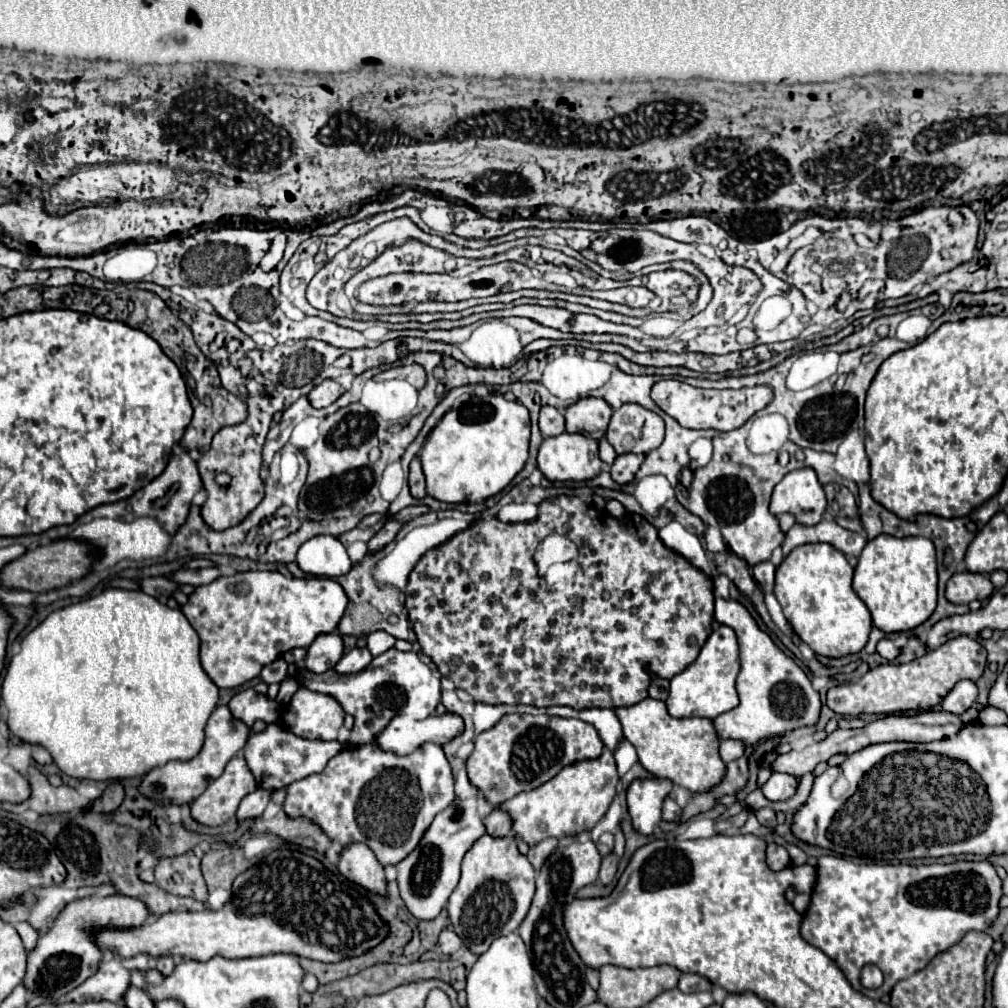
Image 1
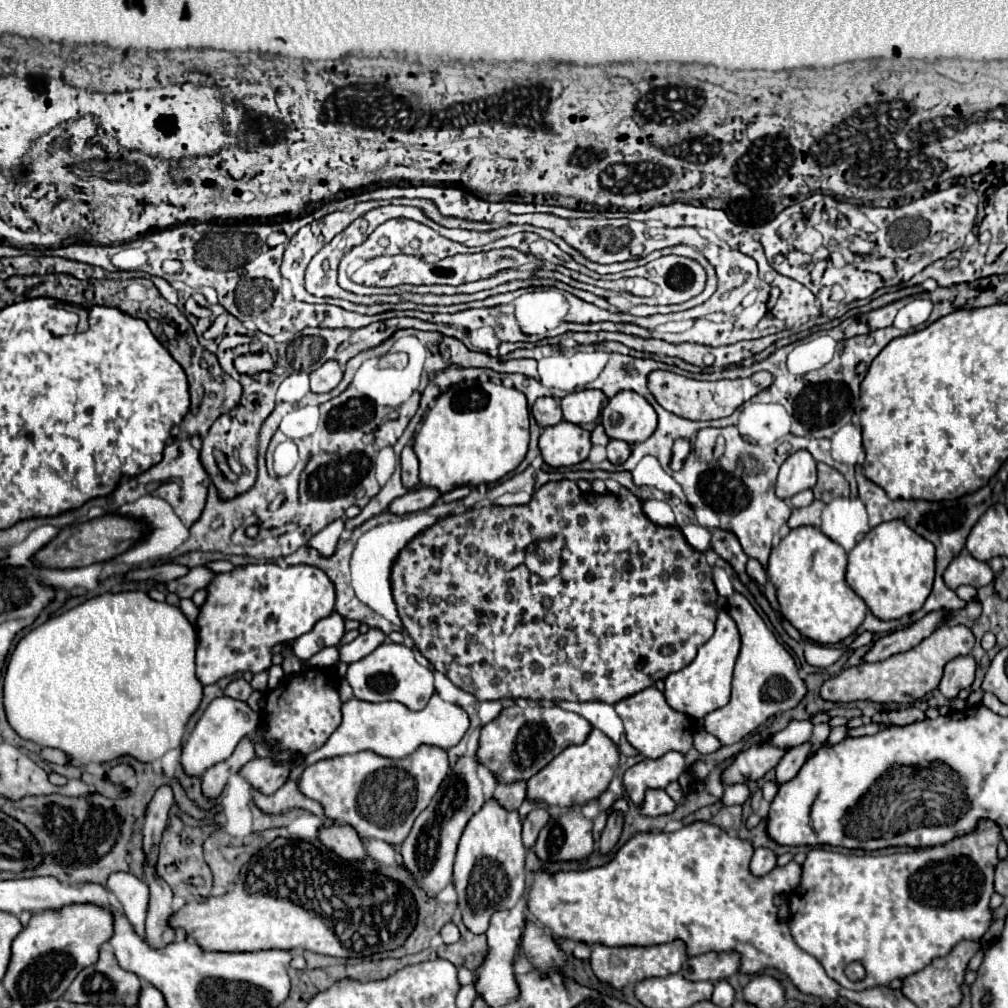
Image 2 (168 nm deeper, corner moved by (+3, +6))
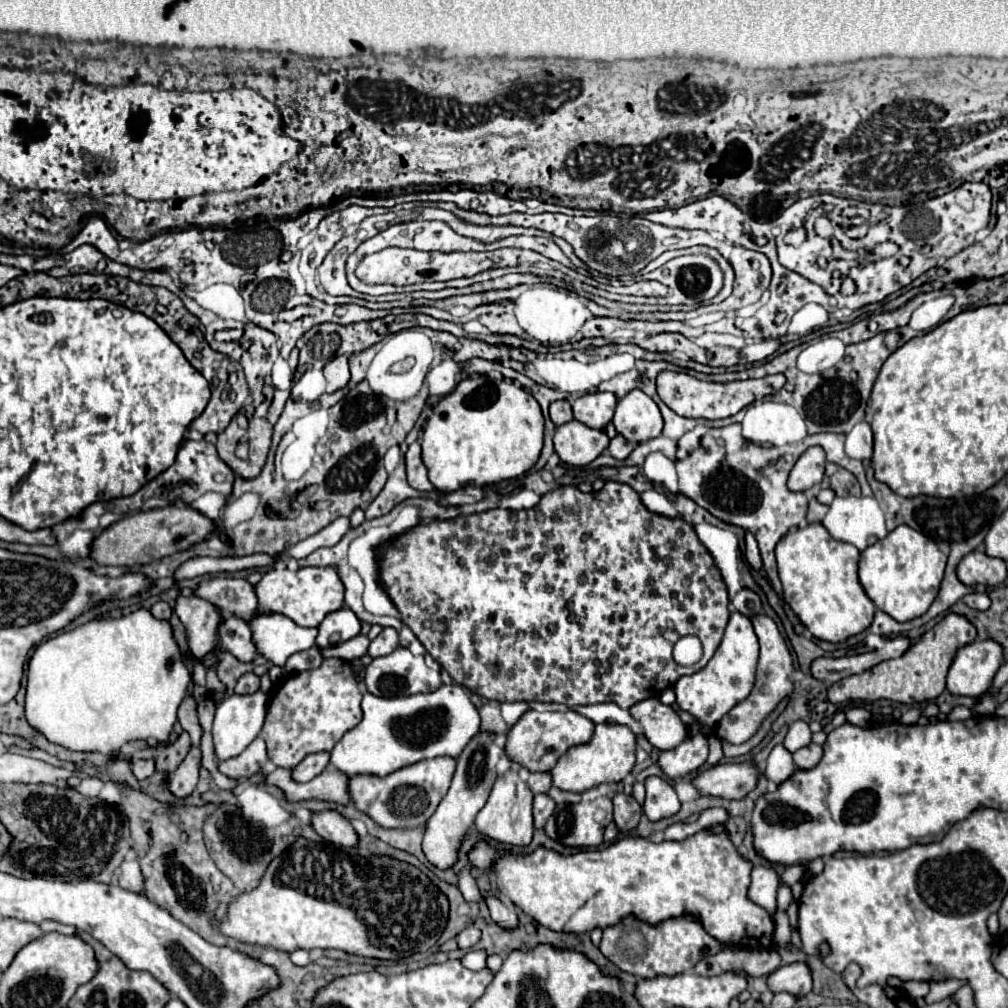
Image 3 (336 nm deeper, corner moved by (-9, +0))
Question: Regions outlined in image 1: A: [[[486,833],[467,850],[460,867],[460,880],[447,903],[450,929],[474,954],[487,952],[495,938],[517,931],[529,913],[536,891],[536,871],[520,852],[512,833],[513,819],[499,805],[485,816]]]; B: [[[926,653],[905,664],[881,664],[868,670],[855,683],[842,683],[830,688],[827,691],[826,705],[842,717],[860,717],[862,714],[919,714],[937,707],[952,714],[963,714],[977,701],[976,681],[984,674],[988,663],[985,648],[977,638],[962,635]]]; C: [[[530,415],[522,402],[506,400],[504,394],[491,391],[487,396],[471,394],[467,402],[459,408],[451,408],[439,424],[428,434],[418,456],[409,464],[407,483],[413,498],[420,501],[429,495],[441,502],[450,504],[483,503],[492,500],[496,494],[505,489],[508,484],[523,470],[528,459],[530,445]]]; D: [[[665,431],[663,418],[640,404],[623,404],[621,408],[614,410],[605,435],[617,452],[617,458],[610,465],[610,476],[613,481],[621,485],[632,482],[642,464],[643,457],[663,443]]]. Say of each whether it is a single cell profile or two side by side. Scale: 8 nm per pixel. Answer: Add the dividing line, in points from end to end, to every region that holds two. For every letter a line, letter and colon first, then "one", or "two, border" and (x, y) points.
A: two, border (486, 833), (488, 832), (496, 836), (512, 834)
B: two, border (975, 681), (967, 678), (958, 681), (942, 698), (939, 706)
C: two, border (418, 456), (425, 479), (425, 491), (427, 494)
D: two, border (617, 455), (619, 453), (631, 452), (636, 453), (642, 458)

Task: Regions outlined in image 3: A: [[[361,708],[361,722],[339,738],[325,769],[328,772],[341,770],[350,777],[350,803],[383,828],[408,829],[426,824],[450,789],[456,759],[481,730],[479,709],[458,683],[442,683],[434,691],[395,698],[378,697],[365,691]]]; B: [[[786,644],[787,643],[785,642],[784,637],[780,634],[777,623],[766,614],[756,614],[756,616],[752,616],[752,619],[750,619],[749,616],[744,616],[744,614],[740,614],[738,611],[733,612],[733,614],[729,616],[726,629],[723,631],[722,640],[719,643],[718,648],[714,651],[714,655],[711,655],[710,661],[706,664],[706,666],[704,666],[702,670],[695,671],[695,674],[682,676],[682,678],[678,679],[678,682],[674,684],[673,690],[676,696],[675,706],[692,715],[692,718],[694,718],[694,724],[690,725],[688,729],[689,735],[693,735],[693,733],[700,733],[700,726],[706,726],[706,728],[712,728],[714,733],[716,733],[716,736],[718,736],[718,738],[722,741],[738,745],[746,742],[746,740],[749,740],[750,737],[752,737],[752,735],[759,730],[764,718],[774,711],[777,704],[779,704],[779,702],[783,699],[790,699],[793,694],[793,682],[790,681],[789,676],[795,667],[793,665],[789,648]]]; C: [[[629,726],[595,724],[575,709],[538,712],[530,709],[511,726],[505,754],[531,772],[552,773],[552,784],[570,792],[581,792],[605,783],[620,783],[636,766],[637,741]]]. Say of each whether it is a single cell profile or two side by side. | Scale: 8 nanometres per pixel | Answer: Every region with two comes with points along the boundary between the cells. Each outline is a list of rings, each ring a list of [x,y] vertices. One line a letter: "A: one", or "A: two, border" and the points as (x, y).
A: two, border (455, 759), (445, 755), (430, 757), (405, 765), (386, 775), (360, 774), (350, 777)
B: two, border (751, 619), (758, 640), (753, 686), (747, 696), (717, 723), (714, 730)
C: two, border (595, 724), (589, 739), (584, 743), (572, 745), (555, 762), (551, 770)

